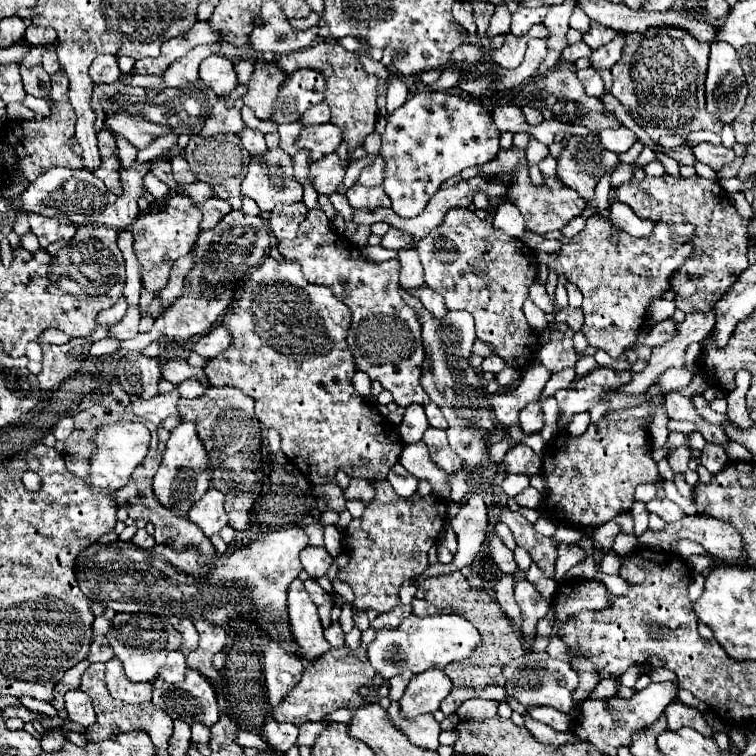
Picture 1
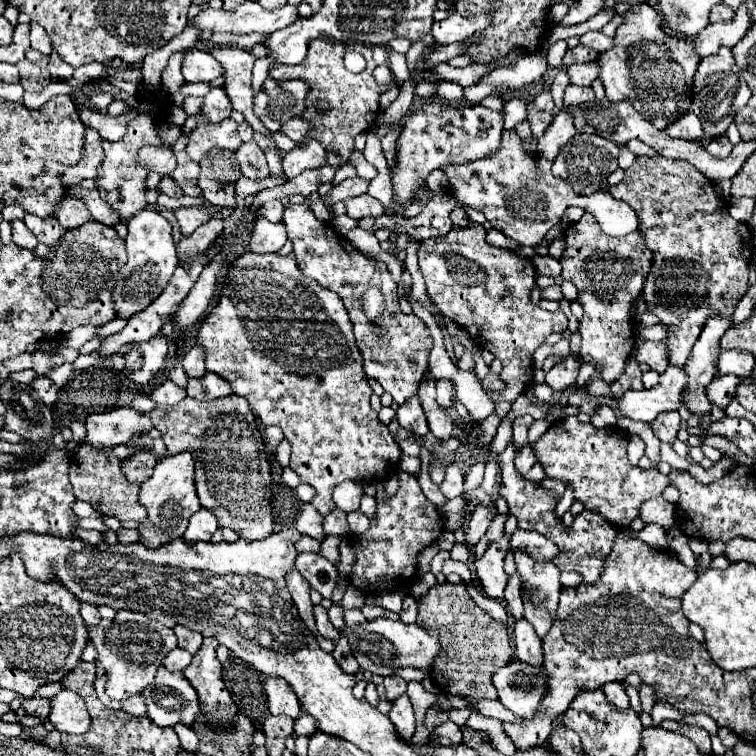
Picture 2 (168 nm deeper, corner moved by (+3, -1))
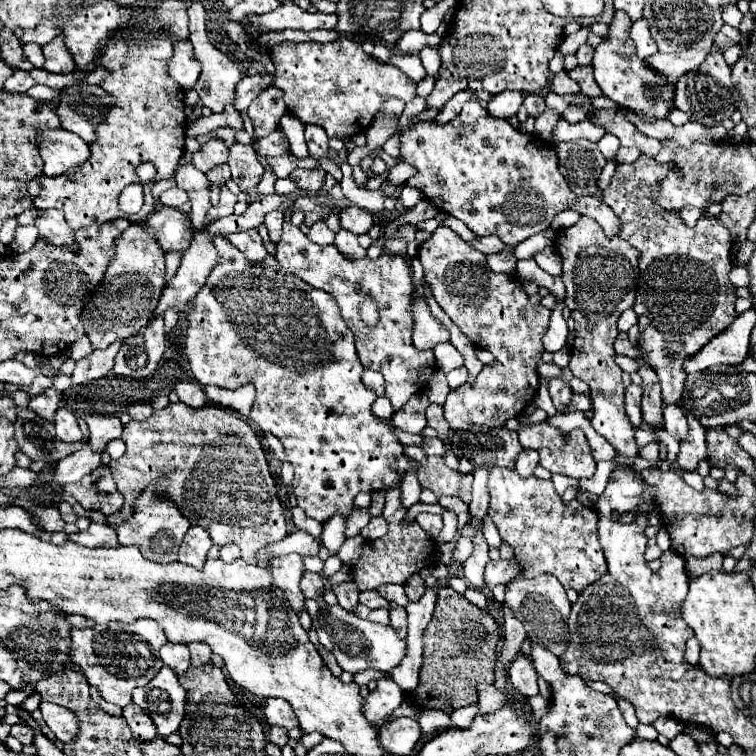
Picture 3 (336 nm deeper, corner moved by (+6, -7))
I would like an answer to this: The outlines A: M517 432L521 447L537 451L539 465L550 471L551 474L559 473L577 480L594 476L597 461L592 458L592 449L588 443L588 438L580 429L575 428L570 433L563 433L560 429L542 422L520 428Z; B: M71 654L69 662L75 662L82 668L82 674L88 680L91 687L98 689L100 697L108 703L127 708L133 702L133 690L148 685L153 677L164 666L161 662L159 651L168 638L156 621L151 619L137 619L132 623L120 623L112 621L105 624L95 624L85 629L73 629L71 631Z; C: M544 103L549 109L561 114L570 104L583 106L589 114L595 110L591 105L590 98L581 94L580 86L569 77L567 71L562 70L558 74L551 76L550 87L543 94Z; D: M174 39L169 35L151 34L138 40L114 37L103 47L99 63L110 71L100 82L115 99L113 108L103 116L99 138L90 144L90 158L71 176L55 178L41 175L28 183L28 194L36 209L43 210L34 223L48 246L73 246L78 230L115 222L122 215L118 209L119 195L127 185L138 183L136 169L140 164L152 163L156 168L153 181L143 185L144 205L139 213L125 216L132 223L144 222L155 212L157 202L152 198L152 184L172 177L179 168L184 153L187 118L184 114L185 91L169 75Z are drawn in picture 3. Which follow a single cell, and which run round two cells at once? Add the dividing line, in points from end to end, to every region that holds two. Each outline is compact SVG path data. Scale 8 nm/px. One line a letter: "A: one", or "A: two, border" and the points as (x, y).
A: one
B: one
C: two, border (549, 88), (557, 93), (580, 94)
D: two, border (43, 210), (49, 207), (57, 209), (63, 215), (65, 223), (74, 232)

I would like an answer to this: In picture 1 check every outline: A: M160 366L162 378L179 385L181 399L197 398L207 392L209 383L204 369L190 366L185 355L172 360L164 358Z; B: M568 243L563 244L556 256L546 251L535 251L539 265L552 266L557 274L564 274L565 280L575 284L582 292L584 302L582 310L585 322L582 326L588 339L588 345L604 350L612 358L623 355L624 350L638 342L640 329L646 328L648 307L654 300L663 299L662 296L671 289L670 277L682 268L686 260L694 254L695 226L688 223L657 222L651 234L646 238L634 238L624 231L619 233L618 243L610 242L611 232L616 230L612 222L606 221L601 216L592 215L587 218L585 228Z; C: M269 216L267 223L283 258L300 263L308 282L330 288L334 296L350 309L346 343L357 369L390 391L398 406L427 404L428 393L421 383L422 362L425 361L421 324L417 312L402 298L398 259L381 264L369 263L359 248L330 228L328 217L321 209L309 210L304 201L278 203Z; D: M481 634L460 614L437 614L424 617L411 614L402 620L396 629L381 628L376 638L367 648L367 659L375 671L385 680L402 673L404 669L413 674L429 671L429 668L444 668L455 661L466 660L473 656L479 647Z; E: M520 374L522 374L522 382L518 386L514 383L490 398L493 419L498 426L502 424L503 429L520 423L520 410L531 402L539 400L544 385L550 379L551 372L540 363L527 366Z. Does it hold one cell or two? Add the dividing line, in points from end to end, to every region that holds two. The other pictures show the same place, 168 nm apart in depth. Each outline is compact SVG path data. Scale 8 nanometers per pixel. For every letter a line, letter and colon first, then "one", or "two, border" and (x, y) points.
A: two, border (179, 385), (189, 377), (199, 379), (208, 385)
B: one
C: two, border (308, 209), (297, 227), (293, 238), (282, 238), (276, 241)
D: one
E: one

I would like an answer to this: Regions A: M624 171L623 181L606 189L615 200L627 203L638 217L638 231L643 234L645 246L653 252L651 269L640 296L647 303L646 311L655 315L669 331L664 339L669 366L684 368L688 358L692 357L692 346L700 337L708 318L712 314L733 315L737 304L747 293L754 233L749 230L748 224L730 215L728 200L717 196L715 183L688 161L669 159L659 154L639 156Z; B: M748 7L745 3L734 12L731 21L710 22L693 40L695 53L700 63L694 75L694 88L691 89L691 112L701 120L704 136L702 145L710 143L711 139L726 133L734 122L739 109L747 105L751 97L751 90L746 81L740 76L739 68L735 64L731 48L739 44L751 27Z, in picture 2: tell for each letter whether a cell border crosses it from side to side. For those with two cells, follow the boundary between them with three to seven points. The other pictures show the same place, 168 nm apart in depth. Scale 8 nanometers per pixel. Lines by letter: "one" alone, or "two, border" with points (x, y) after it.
A: one
B: two, border (730, 48), (723, 45), (715, 54), (700, 60)

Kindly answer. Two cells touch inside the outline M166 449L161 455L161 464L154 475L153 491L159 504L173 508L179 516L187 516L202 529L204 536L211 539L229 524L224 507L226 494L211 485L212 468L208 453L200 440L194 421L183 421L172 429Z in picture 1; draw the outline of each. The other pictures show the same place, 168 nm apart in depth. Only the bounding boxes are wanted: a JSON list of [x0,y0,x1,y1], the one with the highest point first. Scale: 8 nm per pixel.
[[153,421,212,516],[187,486,229,539]]

